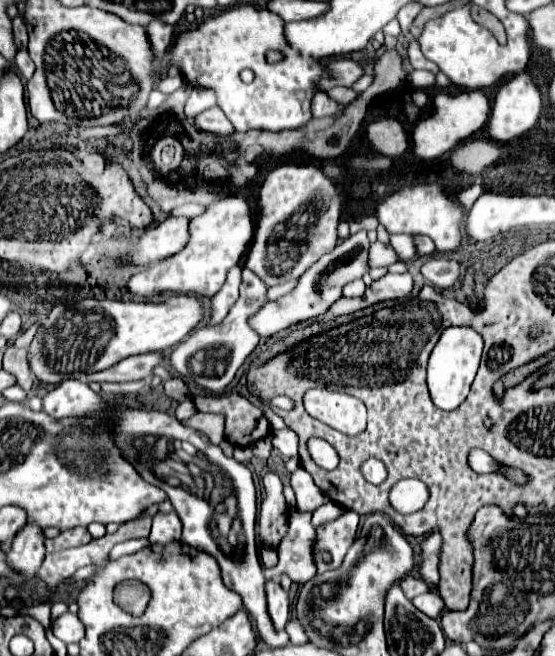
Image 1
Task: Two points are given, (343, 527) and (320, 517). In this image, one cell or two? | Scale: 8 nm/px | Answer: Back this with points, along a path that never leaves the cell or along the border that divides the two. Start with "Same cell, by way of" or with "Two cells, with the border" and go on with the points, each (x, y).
Two cells, with the border (315, 529), (338, 520), (347, 509)

